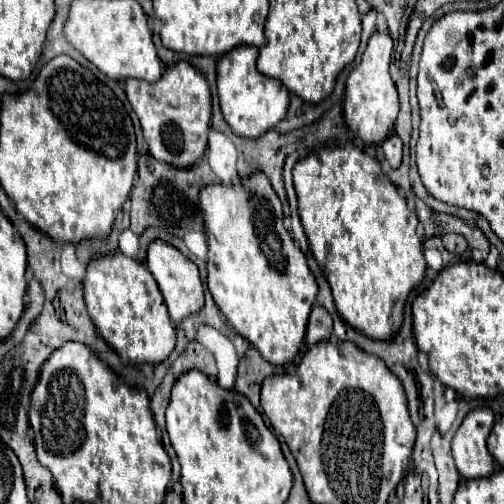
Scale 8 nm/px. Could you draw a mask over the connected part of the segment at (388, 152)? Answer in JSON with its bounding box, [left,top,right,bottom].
[381,134,403,168]

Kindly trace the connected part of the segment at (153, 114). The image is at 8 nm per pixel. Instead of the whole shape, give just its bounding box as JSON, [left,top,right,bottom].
[127,62,211,168]

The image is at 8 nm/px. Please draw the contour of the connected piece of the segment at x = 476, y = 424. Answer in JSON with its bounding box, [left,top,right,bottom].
[451,408,493,480]

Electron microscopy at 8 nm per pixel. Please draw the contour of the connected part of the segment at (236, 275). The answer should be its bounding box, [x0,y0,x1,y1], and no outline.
[201,172,317,366]

